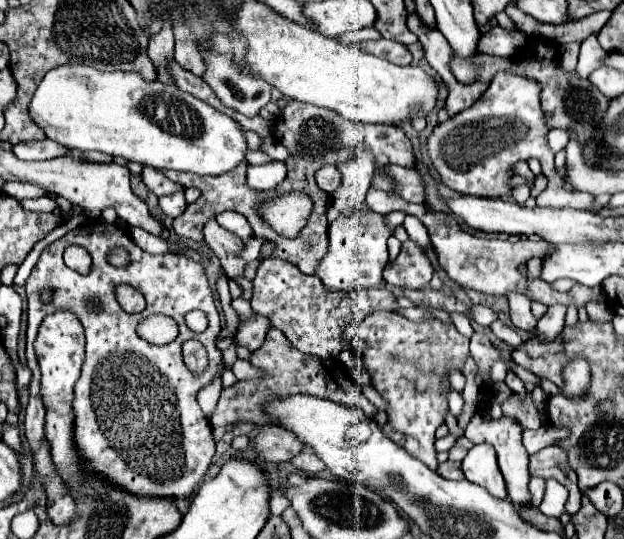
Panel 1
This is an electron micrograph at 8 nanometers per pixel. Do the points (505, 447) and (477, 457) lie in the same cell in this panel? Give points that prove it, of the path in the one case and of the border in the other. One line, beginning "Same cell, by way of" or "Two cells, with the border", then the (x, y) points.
Two cells, with the border (475, 445), (486, 443), (491, 444), (494, 447), (495, 453), (497, 454), (497, 461), (506, 483), (507, 499)

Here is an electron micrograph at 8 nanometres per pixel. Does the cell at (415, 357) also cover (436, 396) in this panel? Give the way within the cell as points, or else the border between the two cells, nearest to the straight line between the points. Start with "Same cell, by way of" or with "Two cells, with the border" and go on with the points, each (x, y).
Same cell, by way of (429, 375)

